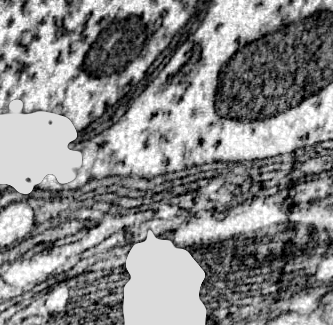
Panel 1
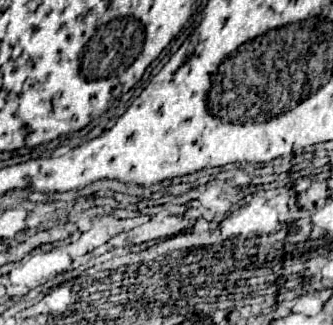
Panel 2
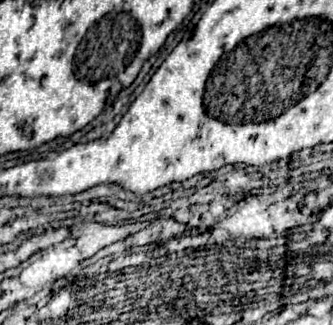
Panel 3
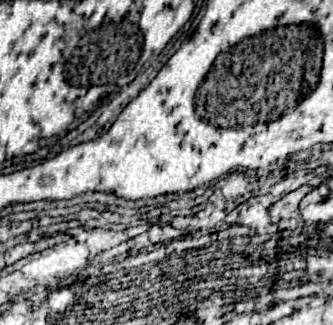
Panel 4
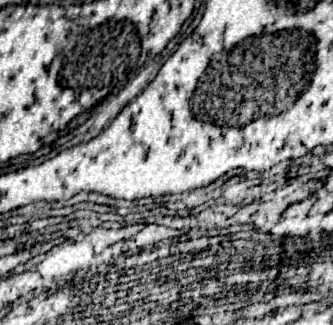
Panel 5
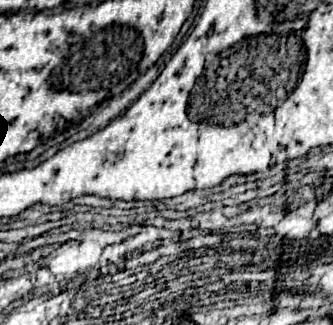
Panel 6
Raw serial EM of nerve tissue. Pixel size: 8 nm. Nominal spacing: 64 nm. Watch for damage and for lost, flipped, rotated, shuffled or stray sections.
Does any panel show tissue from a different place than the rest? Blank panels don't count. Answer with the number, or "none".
none

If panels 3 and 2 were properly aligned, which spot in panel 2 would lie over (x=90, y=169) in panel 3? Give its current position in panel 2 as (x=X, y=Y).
(x=88, y=168)

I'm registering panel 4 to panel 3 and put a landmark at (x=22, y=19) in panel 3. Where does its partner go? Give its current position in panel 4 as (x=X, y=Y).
(x=19, y=17)

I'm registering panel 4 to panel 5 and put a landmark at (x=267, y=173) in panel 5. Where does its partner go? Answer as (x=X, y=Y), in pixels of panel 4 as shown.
(x=264, y=173)

